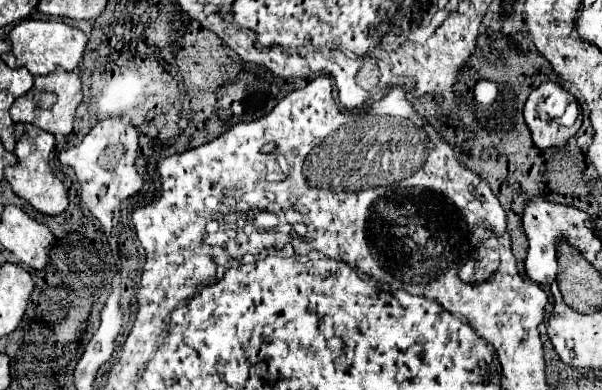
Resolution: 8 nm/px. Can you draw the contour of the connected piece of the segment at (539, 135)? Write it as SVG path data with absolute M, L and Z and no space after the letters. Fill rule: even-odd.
M542 82L524 104L524 118L532 132L532 140L538 148L564 146L580 128L582 116L578 114L574 126L566 128L556 124L556 116L564 114L564 108L572 102L572 94L566 92L560 84Z

